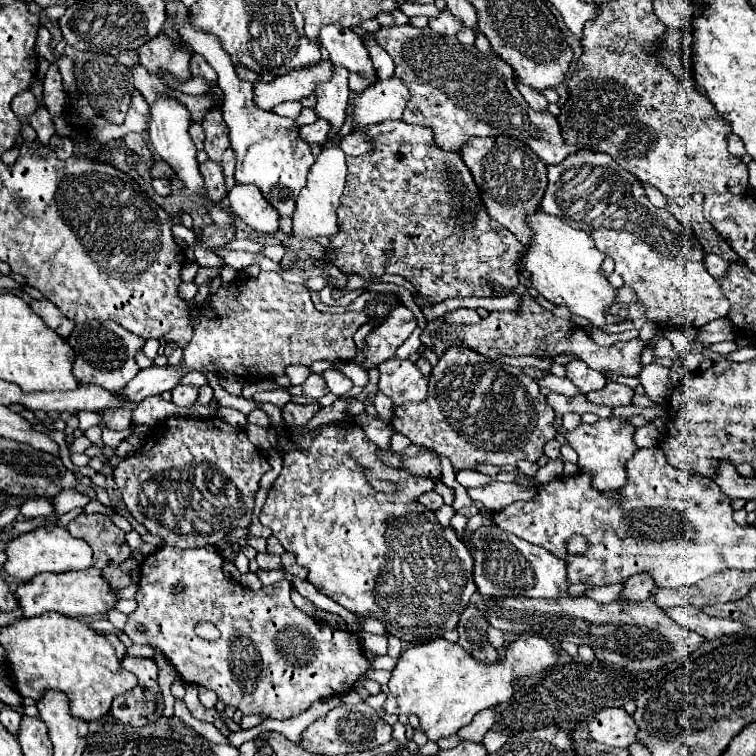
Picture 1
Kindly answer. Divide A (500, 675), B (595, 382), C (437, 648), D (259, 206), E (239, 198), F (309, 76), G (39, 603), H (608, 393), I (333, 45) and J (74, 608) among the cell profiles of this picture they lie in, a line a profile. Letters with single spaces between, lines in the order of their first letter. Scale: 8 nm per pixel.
A C
B
D E
F
G J
H
I

